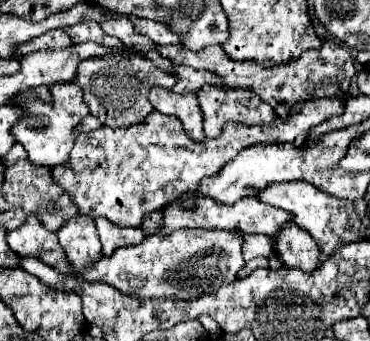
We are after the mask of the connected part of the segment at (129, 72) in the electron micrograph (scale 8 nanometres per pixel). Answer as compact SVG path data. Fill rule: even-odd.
M122 53L106 55L106 59L86 59L74 83L82 87L84 101L90 107L90 113L98 117L104 127L112 127L112 129L118 129L118 127L128 129L140 123L150 111L154 111L154 107L150 107L150 101L148 101L150 87L154 85L164 85L166 89L172 89L178 93L186 93L186 91L198 93L200 87L206 83L222 87L222 83L218 83L214 75L208 75L208 71L196 71L192 67L176 65L174 73L168 73L156 67L150 59L142 55L122 55Z

